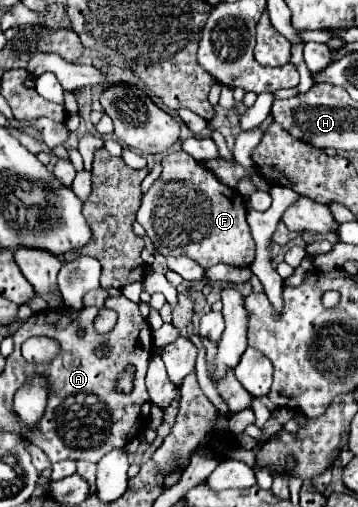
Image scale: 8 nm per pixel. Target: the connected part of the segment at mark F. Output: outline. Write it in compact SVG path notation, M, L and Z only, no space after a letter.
M179 150L173 154L167 154L163 160L163 172L161 176L153 182L151 190L145 192L141 200L141 208L137 212L137 222L145 228L147 236L155 244L155 248L163 256L189 256L195 260L199 266L209 268L213 264L231 264L245 268L255 260L255 242L249 232L247 220L245 220L245 208L243 208L243 198L239 192L233 192L225 184L217 180L213 172L197 164L187 152Z

